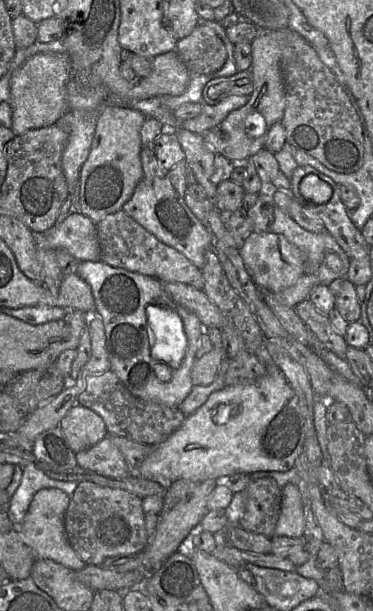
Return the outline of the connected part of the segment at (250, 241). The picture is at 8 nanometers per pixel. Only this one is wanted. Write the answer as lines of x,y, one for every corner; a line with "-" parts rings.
251,232
240,247
245,268
259,289
279,292
296,284
304,274
301,251
282,234

